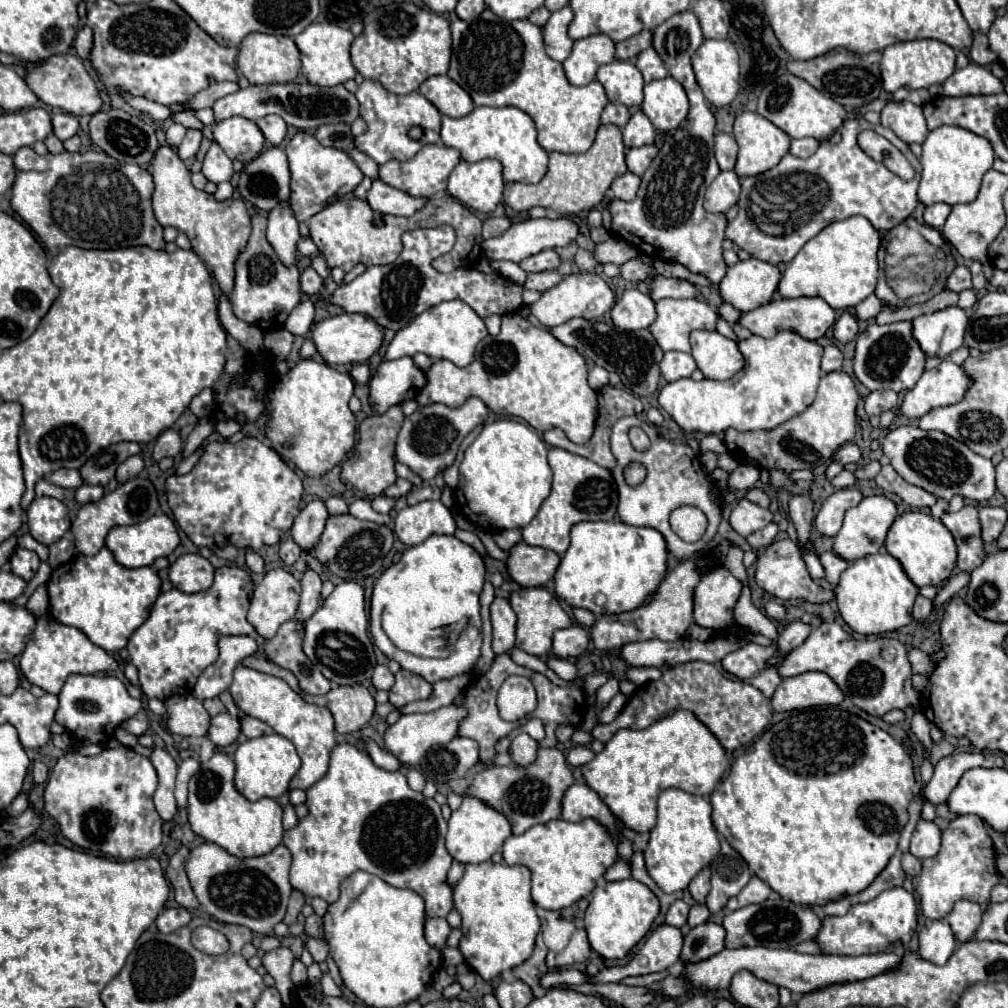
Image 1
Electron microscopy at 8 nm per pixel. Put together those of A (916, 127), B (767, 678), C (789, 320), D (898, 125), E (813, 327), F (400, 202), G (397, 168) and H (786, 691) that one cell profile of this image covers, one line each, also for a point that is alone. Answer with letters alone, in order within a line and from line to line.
A D
B
C E
F
G
H

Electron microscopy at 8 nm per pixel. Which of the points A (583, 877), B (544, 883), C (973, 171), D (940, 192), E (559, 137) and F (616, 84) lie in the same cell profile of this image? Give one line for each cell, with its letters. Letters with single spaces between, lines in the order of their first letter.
A B
C D
E
F

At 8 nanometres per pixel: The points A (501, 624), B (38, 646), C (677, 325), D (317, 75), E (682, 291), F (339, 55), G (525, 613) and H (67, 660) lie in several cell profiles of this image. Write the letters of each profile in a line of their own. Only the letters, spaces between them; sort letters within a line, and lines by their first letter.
A
B H
C
D F
E
G

